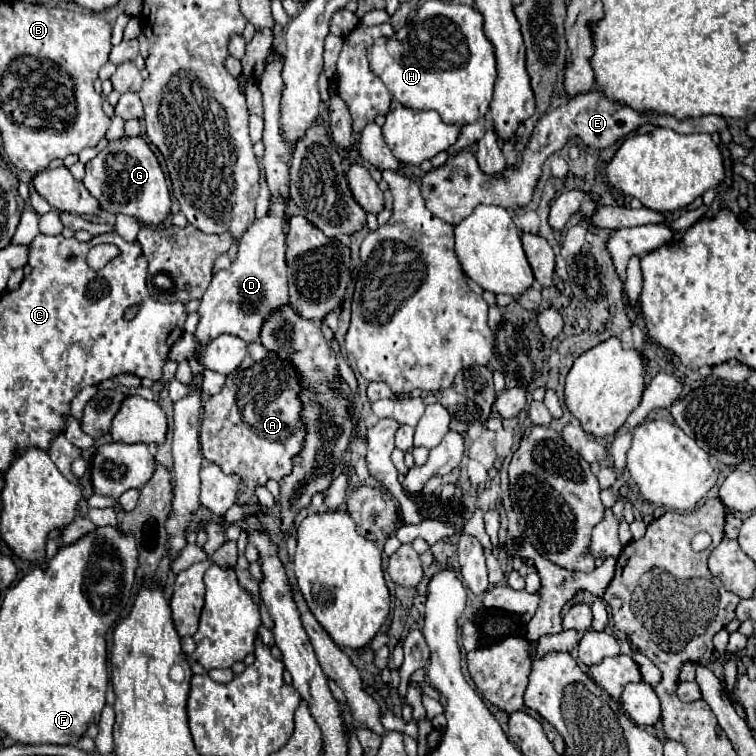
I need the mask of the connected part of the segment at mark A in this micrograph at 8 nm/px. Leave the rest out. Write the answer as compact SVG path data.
M260 342L248 344L248 354L228 378L226 386L212 398L204 402L202 408L202 430L200 430L200 448L202 456L222 468L226 474L236 474L242 482L254 490L266 480L280 480L292 470L292 456L302 448L302 438L306 430L300 424L302 404L298 402L298 378L288 362L282 362L274 352L268 352Z

